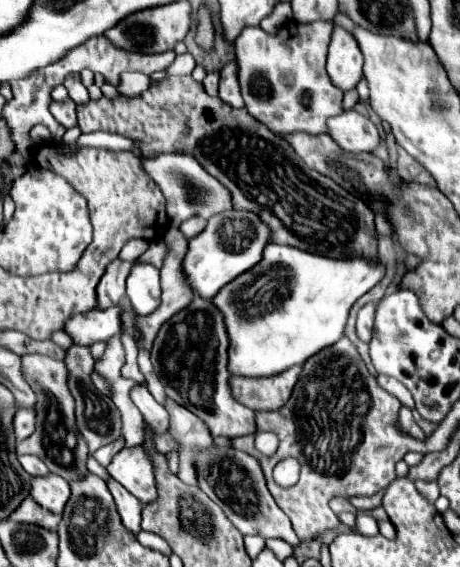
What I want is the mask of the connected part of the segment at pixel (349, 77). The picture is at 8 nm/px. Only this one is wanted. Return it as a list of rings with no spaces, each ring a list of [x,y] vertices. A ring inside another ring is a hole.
[[[331,21],[333,33],[331,33],[331,43],[329,43],[329,55],[327,55],[327,73],[341,91],[353,89],[361,75],[363,75],[363,55],[359,49],[357,39]]]

